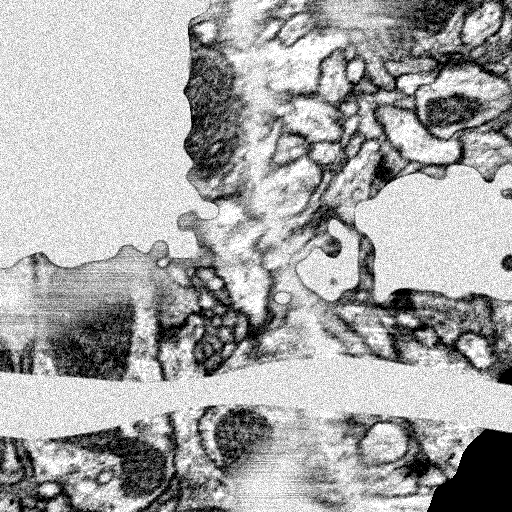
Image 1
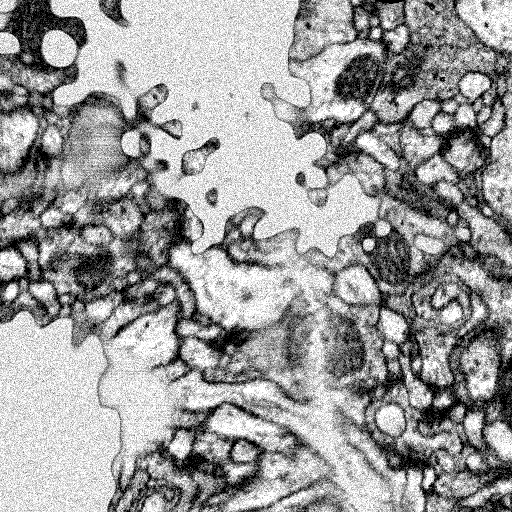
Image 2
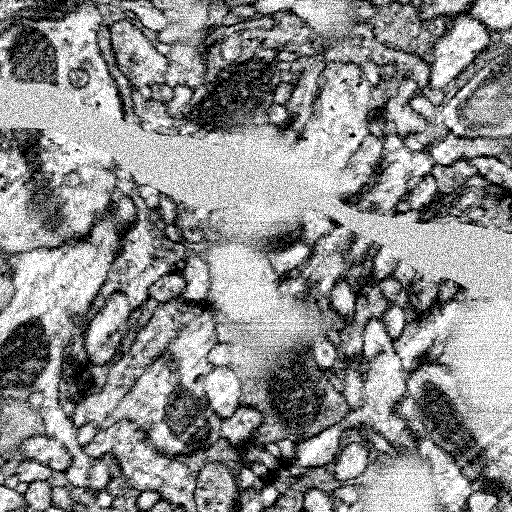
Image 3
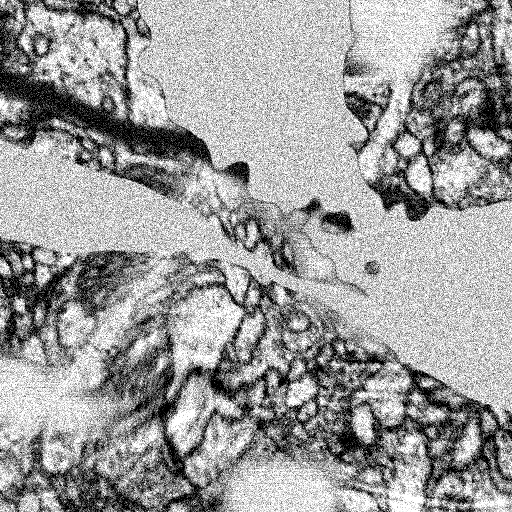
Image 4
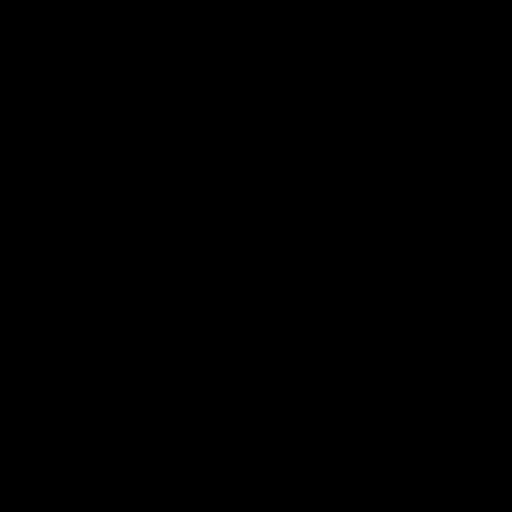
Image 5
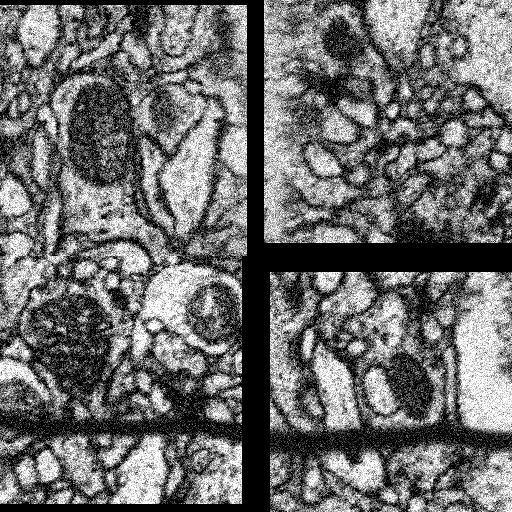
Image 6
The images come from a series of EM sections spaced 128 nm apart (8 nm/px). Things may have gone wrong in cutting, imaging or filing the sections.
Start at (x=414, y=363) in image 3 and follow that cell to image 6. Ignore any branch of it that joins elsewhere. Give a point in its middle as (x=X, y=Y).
(x=37, y=29)

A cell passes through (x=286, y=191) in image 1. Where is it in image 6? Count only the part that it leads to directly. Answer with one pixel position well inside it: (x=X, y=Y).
(x=186, y=179)

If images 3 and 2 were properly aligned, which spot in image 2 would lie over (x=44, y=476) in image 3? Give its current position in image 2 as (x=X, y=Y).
(x=437, y=126)

